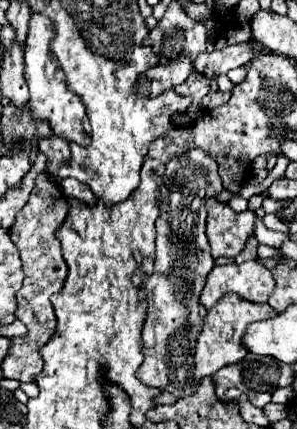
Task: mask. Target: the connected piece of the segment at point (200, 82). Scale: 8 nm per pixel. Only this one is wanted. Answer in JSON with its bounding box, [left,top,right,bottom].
[173,69,211,99]

